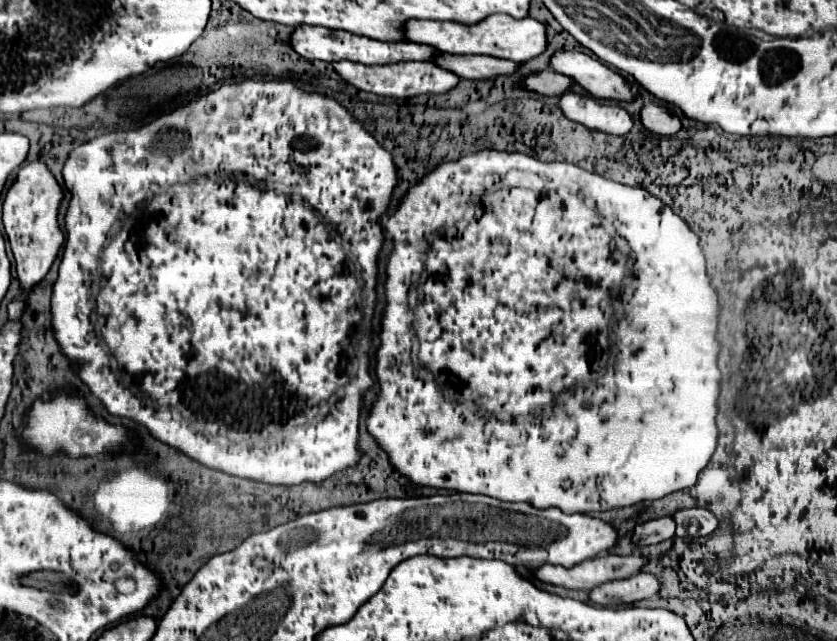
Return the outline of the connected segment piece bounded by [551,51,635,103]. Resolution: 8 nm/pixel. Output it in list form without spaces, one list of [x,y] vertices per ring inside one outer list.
[[[559,51],[551,57],[551,69],[573,77],[583,89],[587,89],[595,97],[625,103],[635,101],[635,93],[631,91],[631,85],[623,75],[615,73],[615,69],[585,53]]]

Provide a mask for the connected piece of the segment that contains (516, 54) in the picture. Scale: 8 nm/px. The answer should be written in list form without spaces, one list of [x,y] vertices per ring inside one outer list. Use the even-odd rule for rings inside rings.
[[[503,13],[489,15],[487,19],[475,23],[475,25],[461,25],[461,23],[451,23],[451,21],[409,21],[407,23],[407,39],[413,43],[425,43],[443,47],[439,51],[453,53],[453,55],[493,55],[493,57],[503,57],[511,61],[525,63],[533,57],[539,57],[547,49],[547,33],[545,25],[535,21],[533,17],[525,19],[513,19]]]

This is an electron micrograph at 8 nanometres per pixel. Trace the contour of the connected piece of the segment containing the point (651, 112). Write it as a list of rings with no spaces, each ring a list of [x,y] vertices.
[[[651,103],[641,109],[641,121],[647,127],[647,131],[657,133],[657,135],[675,135],[681,131],[681,119],[667,111],[663,105]]]

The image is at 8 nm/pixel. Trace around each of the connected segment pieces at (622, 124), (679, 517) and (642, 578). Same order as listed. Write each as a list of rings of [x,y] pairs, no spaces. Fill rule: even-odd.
[[[567,91],[561,97],[563,113],[595,131],[611,133],[611,135],[625,135],[633,129],[633,117],[619,105],[603,105],[591,95],[579,95]]]
[[[693,507],[693,509],[681,509],[673,515],[677,523],[677,537],[689,537],[689,539],[703,539],[713,535],[719,529],[717,517],[709,509]]]
[[[637,573],[623,581],[603,583],[601,587],[589,591],[589,595],[593,603],[611,607],[611,605],[629,605],[635,601],[643,601],[653,595],[659,595],[659,591],[661,591],[661,581],[655,575]]]

